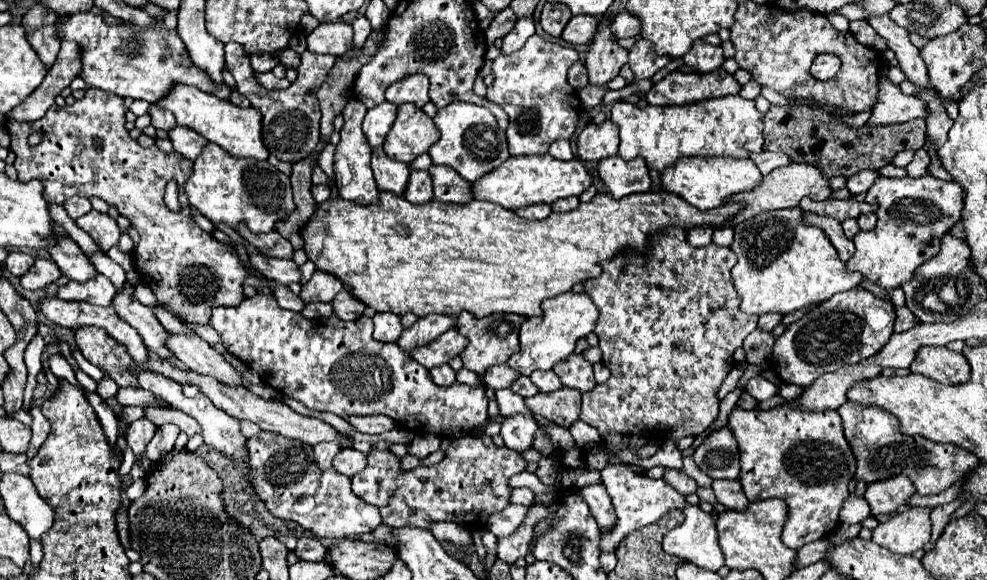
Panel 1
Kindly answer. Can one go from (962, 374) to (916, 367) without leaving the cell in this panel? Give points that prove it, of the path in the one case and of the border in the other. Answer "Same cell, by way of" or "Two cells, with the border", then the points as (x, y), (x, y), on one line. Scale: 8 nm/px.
Same cell, by way of (957, 360)

